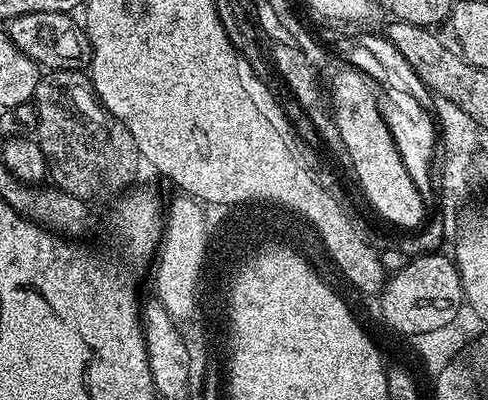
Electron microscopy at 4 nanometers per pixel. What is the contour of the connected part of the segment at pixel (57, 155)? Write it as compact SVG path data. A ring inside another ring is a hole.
M47 70L37 84L33 105L36 110L34 133L41 152L47 158L50 181L58 189L77 196L85 203L96 204L95 202L107 202L110 198L118 199L132 185L130 182L141 167L137 144L133 144L129 128L125 128L125 124L118 122L105 109L95 95L90 77L83 70Z

